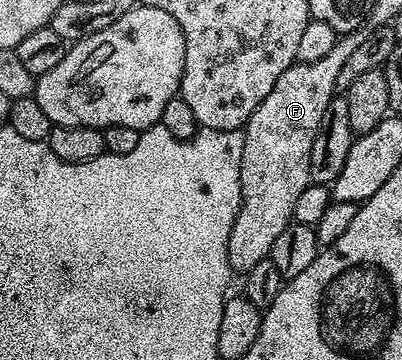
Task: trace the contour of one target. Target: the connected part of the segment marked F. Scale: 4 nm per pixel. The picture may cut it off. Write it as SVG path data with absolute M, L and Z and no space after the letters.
M360 31L341 36L334 43L330 55L325 58L314 63L301 61L282 71L278 83L270 87L270 95L266 95L266 99L258 103L254 115L250 115L242 130L242 203L228 240L228 262L233 274L247 275L257 263L269 260L278 235L282 235L282 231L286 231L286 227L293 224L294 202L302 195L302 191L306 191L306 187L312 184L310 151L314 151L314 139L318 135L318 127L322 127L322 115L326 115L326 107L330 107L337 92L338 73L342 71L342 67L346 67L346 61L350 59L350 55L354 55L354 51L358 51L364 39L365 34Z

